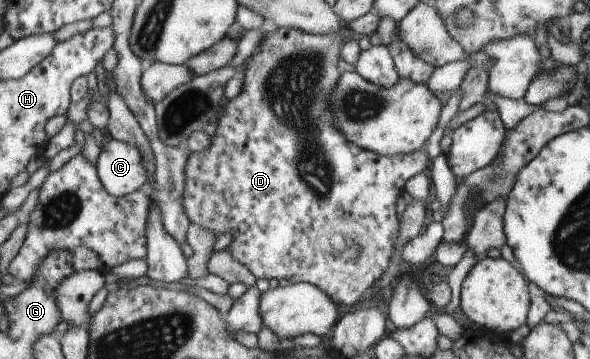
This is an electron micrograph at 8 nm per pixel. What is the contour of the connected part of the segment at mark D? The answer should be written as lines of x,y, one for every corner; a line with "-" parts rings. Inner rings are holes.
282,27
271,32
259,46
259,49
245,63
243,89
237,97
225,101
223,111
218,118
217,130
211,145
203,151
193,151
185,166
186,184
183,205
186,214
195,225
213,232
215,235
229,232
233,239
227,247
232,256
247,266
257,278
266,280
288,280
290,283
309,282
325,290
338,304
354,306
362,296
367,297
371,287
389,269
397,252
397,242
401,236
401,218
396,212
396,204
404,193
404,184
424,170
430,169
431,162
426,148
410,154
386,156
376,151
358,146
339,129
333,106
329,105
335,86
344,74
340,72
340,54
343,37
340,33
319,35
300,29

